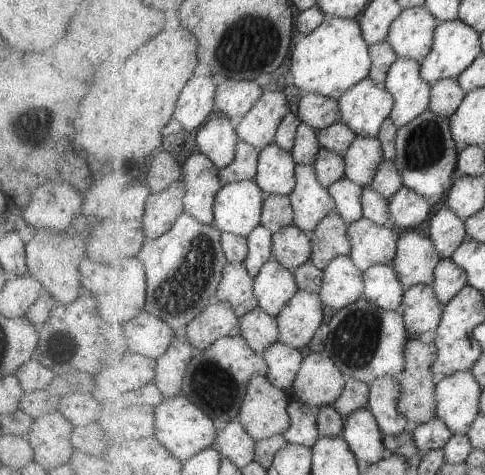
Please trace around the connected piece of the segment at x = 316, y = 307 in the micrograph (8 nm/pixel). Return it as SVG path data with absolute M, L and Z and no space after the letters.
M300 290L276 316L280 328L279 343L305 350L323 324L323 302L320 295Z

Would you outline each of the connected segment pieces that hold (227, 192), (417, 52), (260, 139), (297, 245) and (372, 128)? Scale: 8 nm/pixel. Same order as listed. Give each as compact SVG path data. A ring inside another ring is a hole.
M255 180L226 184L215 199L215 224L222 233L247 238L261 225L268 194Z
M425 5L404 9L403 14L393 22L386 41L393 46L397 56L422 63L433 50L439 24L440 20Z
M283 92L263 93L253 110L241 120L238 137L262 150L276 142L277 130L289 114L289 104Z
M293 224L279 232L272 233L273 258L293 273L308 260L312 260L313 239L308 231Z
M366 78L357 86L349 88L341 98L338 98L342 122L349 125L353 132L364 137L377 137L381 132L381 126L392 115L395 108L395 98L384 85L379 85L375 80Z

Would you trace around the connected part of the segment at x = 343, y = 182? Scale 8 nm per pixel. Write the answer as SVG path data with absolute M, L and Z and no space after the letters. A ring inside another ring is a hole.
M345 177L329 186L328 190L329 194L333 196L333 200L335 200L336 213L341 215L345 222L350 225L364 217L362 202L364 187Z

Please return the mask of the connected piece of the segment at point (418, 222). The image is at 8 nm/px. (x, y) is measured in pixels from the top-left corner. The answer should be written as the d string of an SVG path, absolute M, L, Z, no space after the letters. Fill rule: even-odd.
M407 187L401 190L390 199L392 225L403 230L426 227L431 216L431 204L425 196L409 190Z

